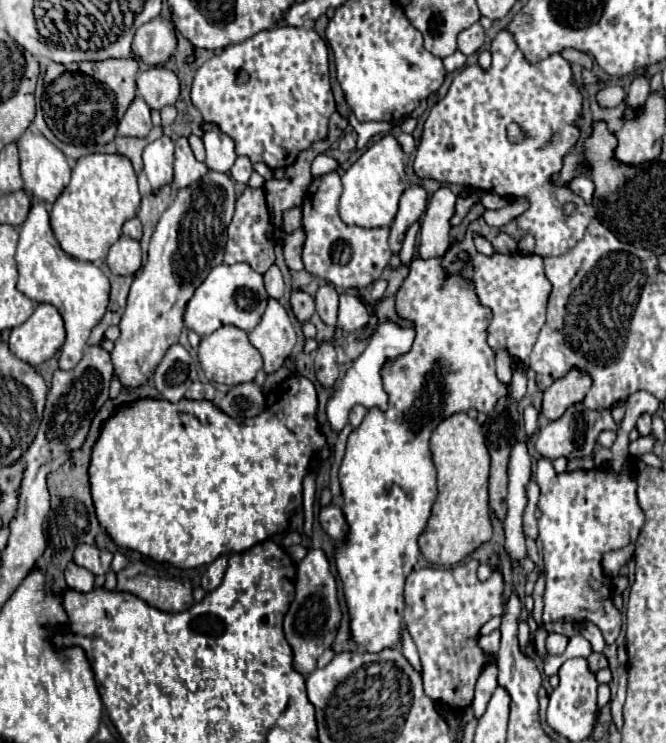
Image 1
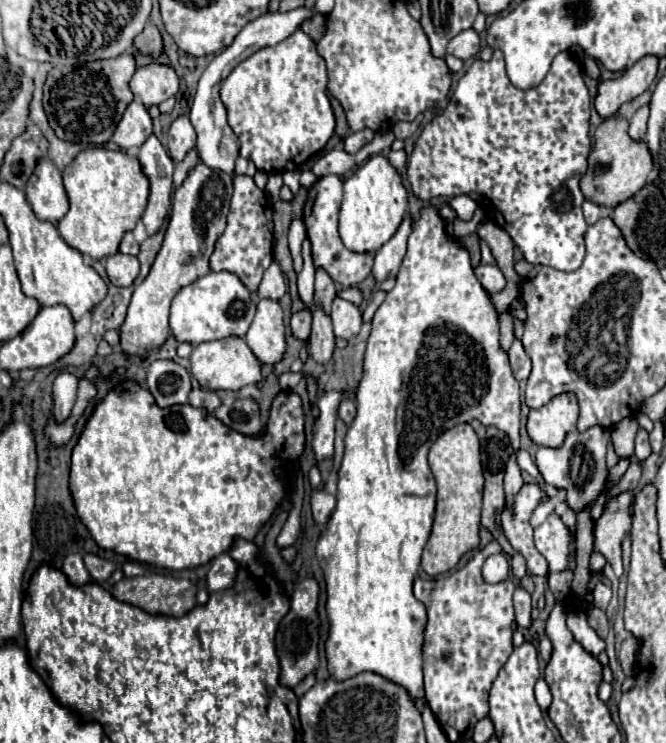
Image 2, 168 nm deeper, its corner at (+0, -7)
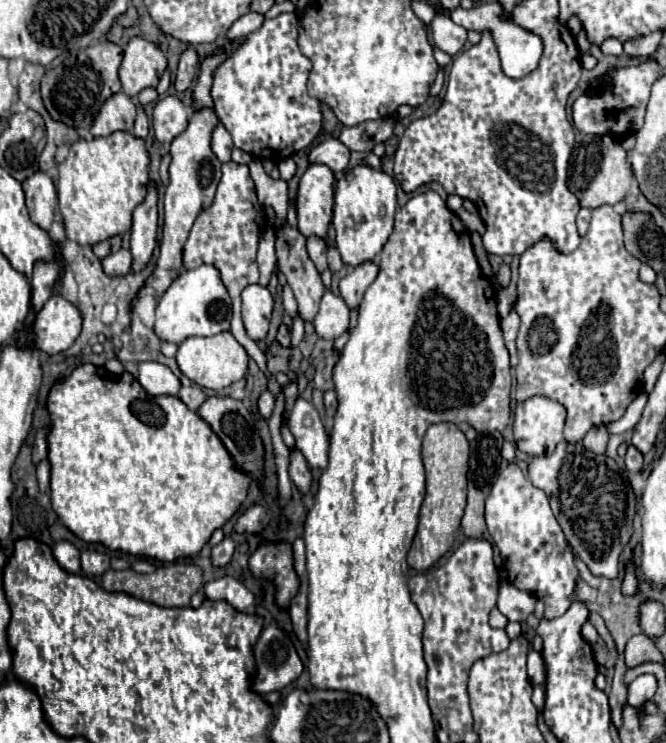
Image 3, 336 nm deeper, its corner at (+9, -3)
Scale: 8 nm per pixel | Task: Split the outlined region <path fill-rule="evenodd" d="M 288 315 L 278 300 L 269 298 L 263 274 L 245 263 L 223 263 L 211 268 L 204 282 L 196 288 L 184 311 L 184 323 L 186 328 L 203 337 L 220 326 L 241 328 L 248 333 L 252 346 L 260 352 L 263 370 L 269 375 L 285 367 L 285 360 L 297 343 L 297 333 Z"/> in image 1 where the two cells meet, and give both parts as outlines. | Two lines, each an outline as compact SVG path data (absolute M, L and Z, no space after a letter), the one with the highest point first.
M245 263L218 264L210 269L188 302L184 311L185 327L203 337L225 325L237 326L249 333L262 319L268 299L263 274Z
M269 298L259 324L248 333L252 346L260 352L267 375L285 367L285 360L297 343L297 333L288 315L278 300Z

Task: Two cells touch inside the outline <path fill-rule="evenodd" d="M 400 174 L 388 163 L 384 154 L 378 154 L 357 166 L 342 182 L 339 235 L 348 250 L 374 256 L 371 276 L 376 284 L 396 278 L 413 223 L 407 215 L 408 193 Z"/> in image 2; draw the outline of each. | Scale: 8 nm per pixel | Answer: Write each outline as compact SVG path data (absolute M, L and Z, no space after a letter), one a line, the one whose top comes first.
M384 154L369 157L344 177L339 212L339 235L344 246L354 253L375 255L391 237L407 215L408 193L400 171L388 163Z
M406 215L400 227L386 244L373 255L373 265L371 276L376 284L380 284L386 279L395 279L400 264L404 260L407 240L413 219Z

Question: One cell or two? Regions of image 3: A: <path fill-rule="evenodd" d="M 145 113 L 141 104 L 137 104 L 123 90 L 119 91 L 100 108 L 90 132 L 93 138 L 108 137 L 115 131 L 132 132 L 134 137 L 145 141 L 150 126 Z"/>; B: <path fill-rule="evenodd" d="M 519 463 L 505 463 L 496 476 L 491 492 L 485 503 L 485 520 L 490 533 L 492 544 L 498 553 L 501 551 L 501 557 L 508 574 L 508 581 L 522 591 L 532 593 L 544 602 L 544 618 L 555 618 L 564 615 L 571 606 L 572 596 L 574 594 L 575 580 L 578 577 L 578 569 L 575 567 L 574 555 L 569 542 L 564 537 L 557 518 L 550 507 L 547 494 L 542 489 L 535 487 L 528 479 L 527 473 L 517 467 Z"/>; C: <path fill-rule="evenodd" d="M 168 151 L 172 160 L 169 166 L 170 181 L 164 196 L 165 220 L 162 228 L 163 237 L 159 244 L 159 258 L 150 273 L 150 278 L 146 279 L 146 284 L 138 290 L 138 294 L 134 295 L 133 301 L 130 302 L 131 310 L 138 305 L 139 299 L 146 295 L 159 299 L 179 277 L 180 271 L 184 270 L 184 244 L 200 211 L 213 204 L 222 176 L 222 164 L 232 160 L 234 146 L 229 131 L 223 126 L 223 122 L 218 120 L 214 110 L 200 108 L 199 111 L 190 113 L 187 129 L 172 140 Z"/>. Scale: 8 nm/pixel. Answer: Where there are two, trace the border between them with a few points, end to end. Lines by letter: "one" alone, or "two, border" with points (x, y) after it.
A: two, border (137, 104), (135, 120), (131, 128), (132, 131)
B: one
C: two, border (218, 120), (210, 133), (210, 148), (221, 164)

